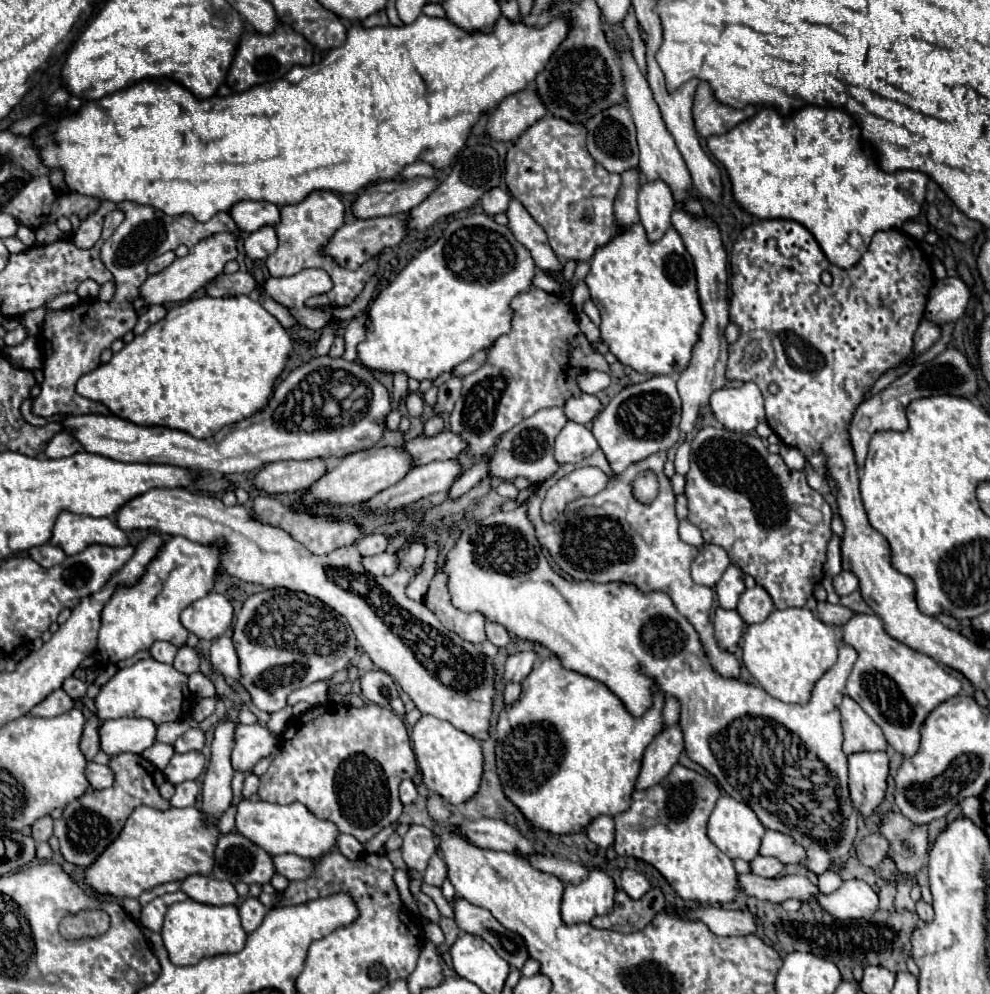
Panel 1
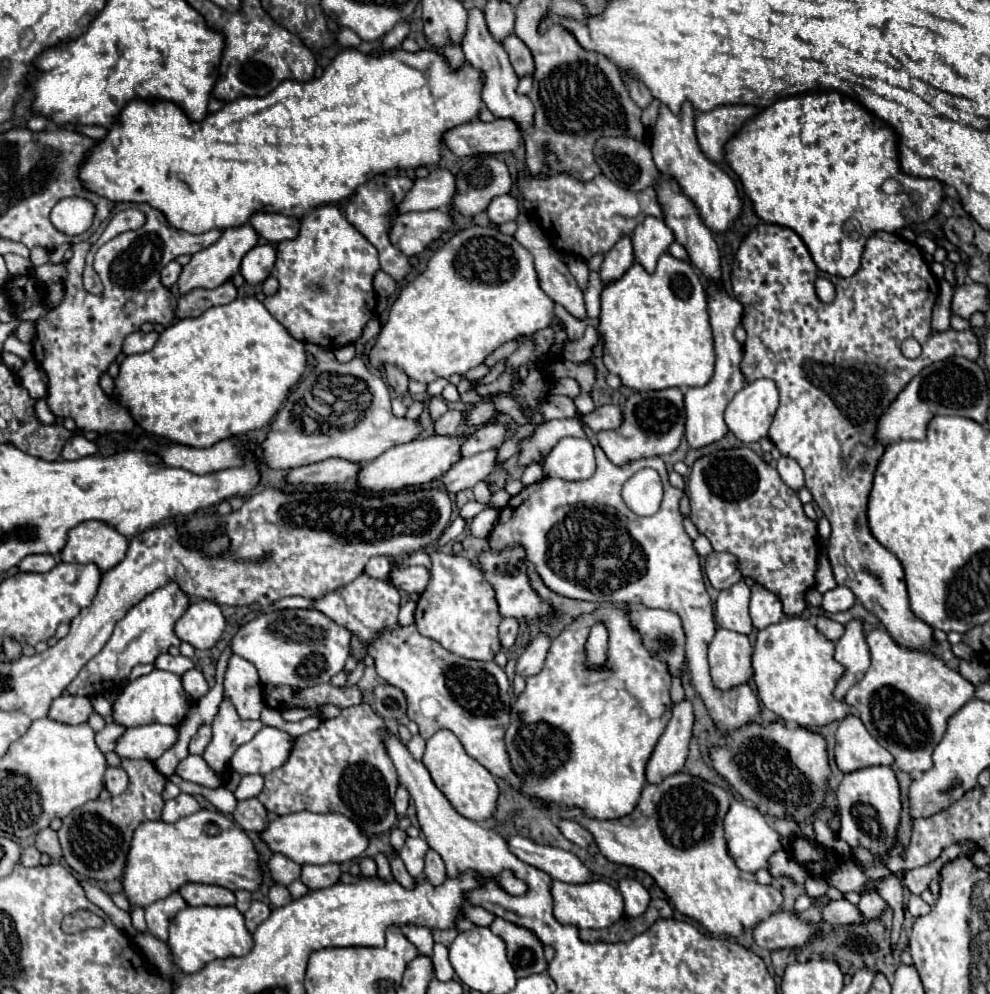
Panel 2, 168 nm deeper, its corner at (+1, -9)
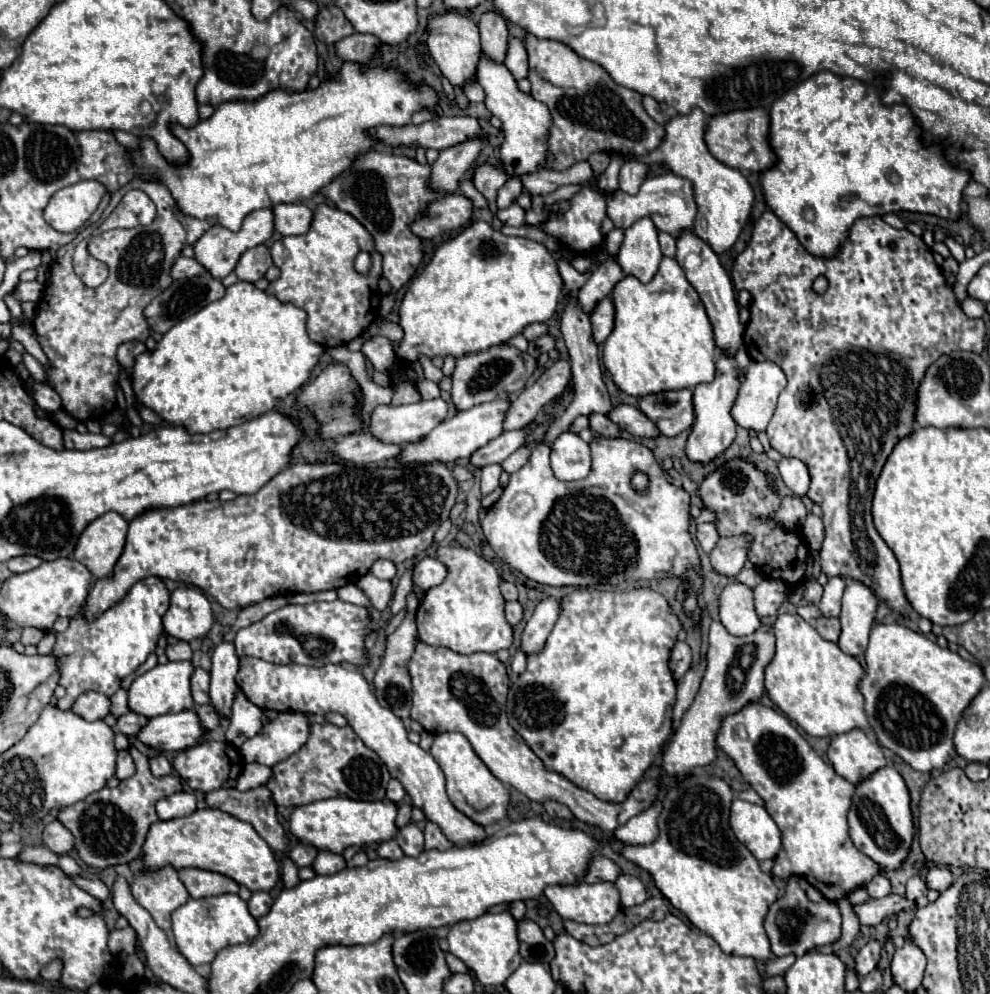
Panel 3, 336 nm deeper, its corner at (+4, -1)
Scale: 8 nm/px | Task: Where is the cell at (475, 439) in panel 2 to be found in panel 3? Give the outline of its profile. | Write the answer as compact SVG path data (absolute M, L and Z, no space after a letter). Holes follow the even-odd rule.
M558 360L558 362L550 364L548 368L544 368L540 378L530 382L522 390L522 394L518 394L510 402L510 408L504 418L504 432L518 430L518 428L524 428L526 424L534 422L536 414L548 402L552 402L558 394L562 394L568 380L570 380L570 362Z

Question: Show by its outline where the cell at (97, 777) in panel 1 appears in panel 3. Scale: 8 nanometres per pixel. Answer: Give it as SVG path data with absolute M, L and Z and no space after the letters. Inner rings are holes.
M124 750L124 752L118 752L118 758L116 758L116 778L118 780L126 780L134 774L134 762L130 758L130 754Z

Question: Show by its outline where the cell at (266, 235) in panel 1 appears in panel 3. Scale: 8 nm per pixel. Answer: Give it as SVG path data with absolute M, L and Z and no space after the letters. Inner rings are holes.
M260 244L260 246L254 246L254 248L246 250L246 252L240 256L240 260L238 260L234 272L236 272L238 278L244 280L244 282L256 282L256 280L264 278L266 270L268 270L270 266L272 266L270 252L268 252L268 248L266 248L264 244Z

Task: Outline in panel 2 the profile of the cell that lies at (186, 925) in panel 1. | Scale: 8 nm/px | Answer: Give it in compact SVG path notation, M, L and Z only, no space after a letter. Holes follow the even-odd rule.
M187 906L173 918L167 942L177 968L185 974L195 974L217 958L245 956L253 948L253 936L245 928L245 918L235 906Z

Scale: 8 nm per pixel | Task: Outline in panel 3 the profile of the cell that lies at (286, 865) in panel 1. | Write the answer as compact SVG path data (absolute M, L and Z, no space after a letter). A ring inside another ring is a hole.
M318 852L314 864L312 864L316 874L336 874L346 868L346 862L342 854L330 854L330 852Z

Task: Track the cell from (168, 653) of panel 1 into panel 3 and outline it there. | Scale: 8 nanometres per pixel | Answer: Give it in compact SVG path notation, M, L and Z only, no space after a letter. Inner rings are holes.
M178 642L174 646L166 646L168 660L192 660L192 648L188 642Z

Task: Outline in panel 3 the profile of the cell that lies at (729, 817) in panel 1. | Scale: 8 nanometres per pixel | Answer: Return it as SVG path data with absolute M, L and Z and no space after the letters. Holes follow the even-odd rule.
M734 798L730 808L730 828L756 860L774 858L780 850L780 830L764 806Z

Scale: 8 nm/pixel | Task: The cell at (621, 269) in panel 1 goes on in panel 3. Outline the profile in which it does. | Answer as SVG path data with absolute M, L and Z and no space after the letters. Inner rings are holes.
M662 258L658 272L648 284L642 284L636 276L624 276L612 290L614 304L614 330L604 342L604 366L610 370L614 384L632 396L656 394L662 390L680 390L694 388L700 382L714 380L714 358L716 342L712 334L710 320L706 316L704 304L698 298L698 292L686 280L684 270L674 258Z

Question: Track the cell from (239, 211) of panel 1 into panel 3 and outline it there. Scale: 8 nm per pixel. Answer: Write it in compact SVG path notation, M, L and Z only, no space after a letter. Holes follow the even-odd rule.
M278 204L272 208L274 212L274 228L282 236L306 234L312 222L312 210L306 204Z

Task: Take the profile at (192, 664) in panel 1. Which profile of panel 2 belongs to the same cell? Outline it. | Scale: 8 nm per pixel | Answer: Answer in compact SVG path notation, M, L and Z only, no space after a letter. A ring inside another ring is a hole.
M197 668L183 674L183 686L191 694L193 700L199 700L201 696L205 696L209 692L209 684L207 684L207 680L203 678L203 674Z

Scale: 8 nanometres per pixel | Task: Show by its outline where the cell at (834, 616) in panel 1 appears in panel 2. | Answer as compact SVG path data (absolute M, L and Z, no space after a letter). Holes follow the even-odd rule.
M819 616L819 618L815 620L815 626L817 626L817 630L819 630L825 638L829 638L831 642L837 642L837 640L841 638L843 630L845 630L843 624L839 624L839 622L835 622L835 620L829 620L829 618L825 618L825 616Z

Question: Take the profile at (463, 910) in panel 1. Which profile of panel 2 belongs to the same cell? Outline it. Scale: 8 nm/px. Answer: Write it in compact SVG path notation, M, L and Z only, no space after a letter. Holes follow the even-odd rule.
M497 918L491 924L491 930L505 940L509 962L513 964L519 978L547 970L543 944L529 928L513 924L503 918Z

